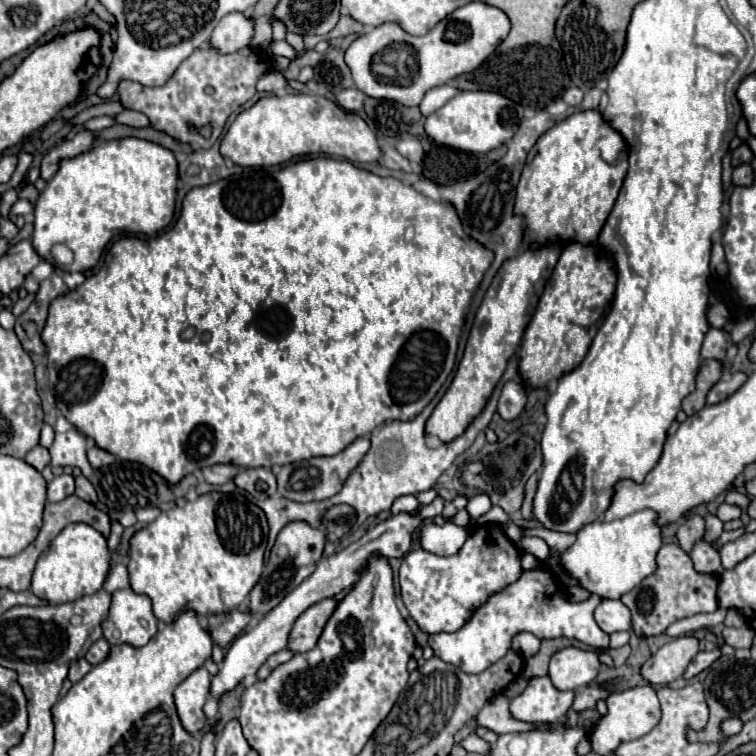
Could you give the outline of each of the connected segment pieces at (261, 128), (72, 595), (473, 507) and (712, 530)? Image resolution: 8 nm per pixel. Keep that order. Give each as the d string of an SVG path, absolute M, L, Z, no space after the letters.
M287 93L281 97L269 95L261 97L255 105L249 109L241 111L227 133L221 139L219 147L221 155L231 159L235 165L241 167L273 167L291 161L293 157L303 157L303 155L331 155L331 157L343 157L351 163L375 163L381 157L381 149L377 145L375 133L369 129L369 125L355 113L349 113L335 105L333 101L317 95L305 95L305 93Z
M71 523L37 559L31 579L31 591L49 603L65 603L75 601L77 597L93 595L103 587L109 563L111 551L107 547L107 539L87 523Z
M485 493L471 497L469 503L467 503L467 511L469 511L471 517L481 517L481 515L485 515L489 509L491 509L491 501L489 501L489 497L485 497Z
M705 513L705 521L707 521L707 529L705 529L705 537L703 539L713 543L719 537L719 533L721 533L721 521L713 513Z

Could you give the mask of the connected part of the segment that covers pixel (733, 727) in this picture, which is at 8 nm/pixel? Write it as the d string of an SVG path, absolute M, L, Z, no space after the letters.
M729 717L729 719L725 719L725 721L721 723L721 731L723 731L725 739L737 735L741 729L743 729L743 721L741 721L739 717Z

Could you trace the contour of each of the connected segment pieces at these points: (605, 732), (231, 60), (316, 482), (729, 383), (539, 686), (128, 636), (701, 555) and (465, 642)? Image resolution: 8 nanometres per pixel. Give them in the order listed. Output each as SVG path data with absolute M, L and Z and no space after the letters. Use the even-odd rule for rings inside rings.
M651 685L633 687L633 689L625 689L625 691L617 691L617 693L609 695L607 709L609 709L607 715L599 719L599 723L595 725L595 729L593 729L591 737L589 737L593 751L599 753L599 755L611 755L611 753L615 753L615 749L621 743L643 737L661 719L661 705L659 705L657 693L655 693L655 689Z
M245 47L235 55L213 53L213 49L197 49L193 51L177 69L177 73L163 87L143 87L137 83L123 81L119 89L119 97L125 107L145 113L151 119L151 125L157 131L163 131L183 143L199 145L209 149L223 133L223 125L231 111L235 111L235 101L247 101L255 95L255 83L261 75L269 71L269 65L259 63L257 53ZM187 123L195 123L197 127L209 125L211 137L205 139L187 129Z
M359 437L333 457L311 457L307 461L283 465L277 473L279 493L291 501L321 501L321 499L333 497L335 493L341 491L345 477L349 477L349 469L353 469L353 465L357 465L357 461L361 461L361 457L369 451L369 445L371 443L367 437Z
M733 373L727 379L721 379L707 395L707 403L717 403L717 401L725 401L725 397L733 395L743 383L747 381L745 373Z
M533 677L525 691L511 699L509 711L513 719L525 723L555 725L571 709L573 693L561 693L553 689L549 677Z
M119 589L111 597L109 617L101 623L109 645L129 643L145 645L157 633L157 619L151 609L151 599L133 589Z
M697 541L691 549L691 559L695 563L695 569L699 573L713 573L713 575L721 575L723 569L721 569L721 559L719 559L719 553L705 541Z
M523 571L521 579L509 585L505 593L497 593L497 597L491 597L481 609L477 609L477 613L473 613L473 621L469 621L465 629L459 629L457 633L429 635L429 647L433 649L435 657L459 667L469 675L485 671L503 655L507 655L513 637L523 631L529 631L539 639L567 637L583 641L597 649L605 649L609 647L609 635L601 631L593 619L593 611L599 601L601 599L597 595L591 595L587 601L571 603L569 596L565 594L565 587L553 577L551 571Z

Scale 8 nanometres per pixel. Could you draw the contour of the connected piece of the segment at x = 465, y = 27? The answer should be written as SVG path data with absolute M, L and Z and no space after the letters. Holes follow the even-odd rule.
M473 1L473 3L467 3L459 9L455 9L441 23L437 23L427 35L421 35L421 37L409 35L397 23L383 23L379 27L373 27L371 31L357 35L357 39L347 47L345 63L351 69L351 75L353 75L357 89L363 91L365 95L375 97L375 99L399 101L407 107L415 107L421 103L423 95L429 89L443 85L461 73L469 73L469 71L477 69L493 53L497 43L507 37L507 33L509 33L509 19L505 17L505 13L501 9L489 7L483 1ZM363 41L381 41L379 43L381 47L363 47ZM385 41L405 41L417 51L419 69L417 69L417 77L413 81L409 81L405 85L379 83L377 77L371 73L371 59L375 53L379 53L377 49L385 49L389 45ZM425 41L427 41L427 45L425 45ZM363 51L367 51L367 55L363 55Z

